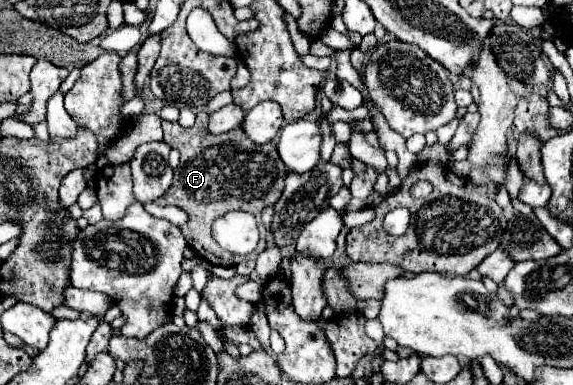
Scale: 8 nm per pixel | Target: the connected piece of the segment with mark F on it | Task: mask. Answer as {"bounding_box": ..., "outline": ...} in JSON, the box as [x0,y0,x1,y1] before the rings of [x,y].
{"bounding_box":[157,112,289,260],"outline":[[[207,112],[197,114],[197,122],[193,128],[183,128],[179,122],[162,121],[165,142],[181,152],[181,164],[175,168],[171,188],[165,192],[163,198],[157,200],[157,204],[179,206],[189,214],[189,220],[185,226],[181,226],[181,232],[199,258],[247,260],[243,256],[229,254],[227,250],[223,250],[211,234],[211,224],[213,220],[231,210],[251,212],[255,214],[255,218],[259,218],[265,206],[271,206],[281,198],[281,192],[285,188],[283,182],[289,170],[277,154],[275,142],[255,144],[249,140],[243,128],[235,128],[215,136],[209,132],[207,124],[209,124]]]}

